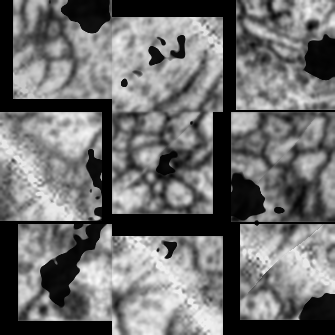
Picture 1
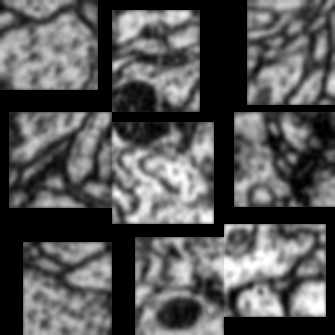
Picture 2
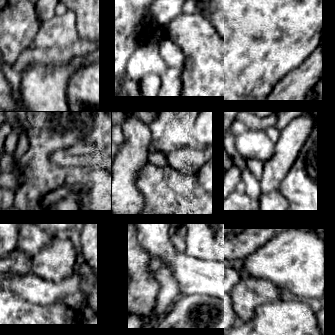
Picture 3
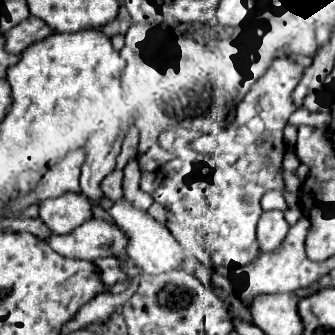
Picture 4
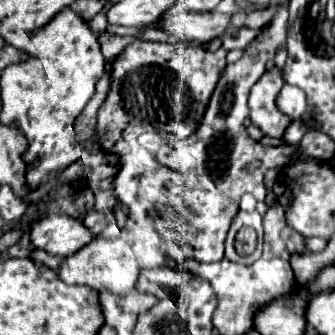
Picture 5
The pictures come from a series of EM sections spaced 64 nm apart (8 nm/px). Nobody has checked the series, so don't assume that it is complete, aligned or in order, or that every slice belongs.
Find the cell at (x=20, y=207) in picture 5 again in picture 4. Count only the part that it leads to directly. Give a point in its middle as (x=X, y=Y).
(x=26, y=181)

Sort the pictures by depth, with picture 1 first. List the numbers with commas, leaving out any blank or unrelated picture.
1, 3, 4, 2, 5

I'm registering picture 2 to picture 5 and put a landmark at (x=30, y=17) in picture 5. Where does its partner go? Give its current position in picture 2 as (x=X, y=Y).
(x=37, y=6)

